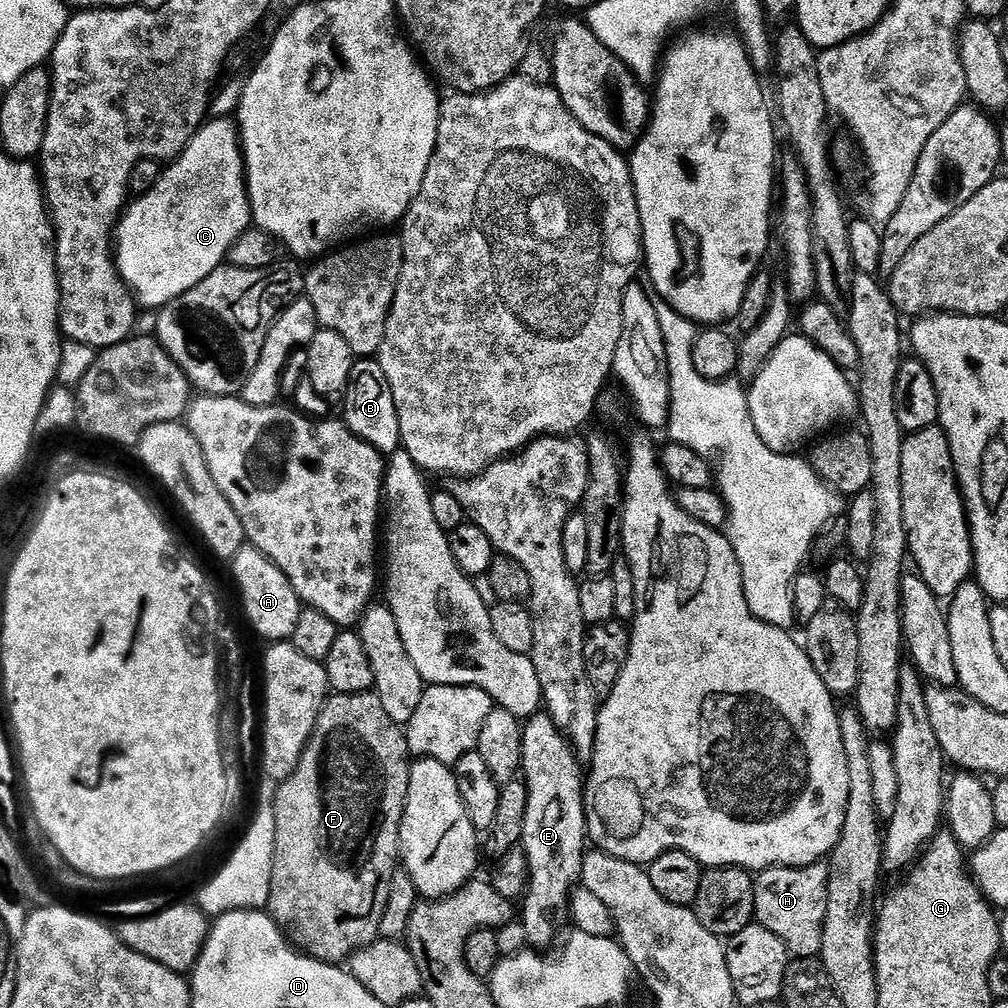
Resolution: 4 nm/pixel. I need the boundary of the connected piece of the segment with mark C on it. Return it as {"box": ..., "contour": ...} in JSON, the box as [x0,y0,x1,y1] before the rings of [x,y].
{"box":[114,118,254,310],"contour":[[[212,118],[201,124],[197,132],[190,138],[190,142],[184,148],[184,151],[165,168],[168,169],[161,174],[160,181],[149,192],[142,193],[136,201],[133,199],[125,207],[114,233],[114,259],[116,269],[120,271],[120,276],[126,281],[129,288],[131,288],[132,294],[136,297],[137,301],[143,307],[145,304],[146,307],[153,308],[153,310],[163,308],[164,305],[171,302],[174,298],[186,294],[192,287],[197,286],[207,275],[213,274],[216,268],[227,261],[228,252],[234,246],[234,242],[238,242],[238,238],[242,238],[245,230],[253,227],[254,224],[252,207],[250,206],[250,198],[248,197],[248,184],[244,180],[244,152],[240,148],[240,130],[231,119]]]}

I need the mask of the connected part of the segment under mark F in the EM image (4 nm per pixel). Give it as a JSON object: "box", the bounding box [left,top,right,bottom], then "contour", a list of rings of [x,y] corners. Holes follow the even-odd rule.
{"box":[267,691,410,964],"contour":[[[375,691],[371,692],[358,692],[356,694],[332,694],[329,695],[327,702],[324,704],[324,709],[320,711],[320,717],[318,718],[318,722],[316,723],[316,728],[313,730],[311,734],[311,738],[308,739],[307,746],[305,746],[302,754],[302,758],[299,760],[298,766],[295,768],[294,774],[290,776],[290,778],[281,781],[277,787],[278,790],[276,792],[275,798],[272,798],[272,805],[275,810],[275,856],[274,862],[272,863],[271,868],[271,882],[270,882],[270,898],[268,899],[267,912],[269,916],[276,921],[277,924],[280,925],[281,929],[285,932],[285,935],[288,937],[289,941],[299,950],[304,952],[305,955],[309,955],[314,957],[316,960],[326,961],[328,963],[340,964],[344,961],[347,961],[353,954],[355,954],[359,949],[364,948],[365,946],[373,943],[378,937],[380,933],[380,924],[382,920],[382,914],[385,913],[386,901],[389,898],[390,894],[390,884],[393,882],[393,876],[398,870],[400,864],[400,842],[401,836],[380,836],[380,848],[376,848],[376,856],[372,856],[372,852],[368,852],[368,848],[364,848],[364,844],[360,844],[360,842],[364,842],[364,834],[368,832],[368,826],[370,826],[370,788],[374,790],[374,748],[386,748],[388,752],[388,756],[386,756],[386,764],[398,764],[400,766],[400,760],[402,758],[410,758],[410,753],[408,750],[408,737],[406,735],[405,729],[401,727],[401,725],[395,724],[390,718],[390,714],[386,714],[386,710],[382,710],[382,702],[376,697]],[[356,856],[372,856],[372,868],[360,868],[360,860],[356,860]]]}

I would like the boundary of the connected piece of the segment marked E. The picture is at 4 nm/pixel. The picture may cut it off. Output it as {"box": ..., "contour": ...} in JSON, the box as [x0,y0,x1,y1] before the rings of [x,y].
{"box":[520,712,588,950],"contour":[[[546,712],[529,717],[522,728],[523,750],[520,755],[522,779],[527,786],[526,816],[522,826],[520,845],[525,850],[528,864],[526,893],[523,895],[522,924],[524,934],[533,949],[544,950],[553,945],[556,924],[569,911],[571,893],[581,879],[584,853],[588,848],[587,805],[584,803],[584,770],[566,735]]]}

